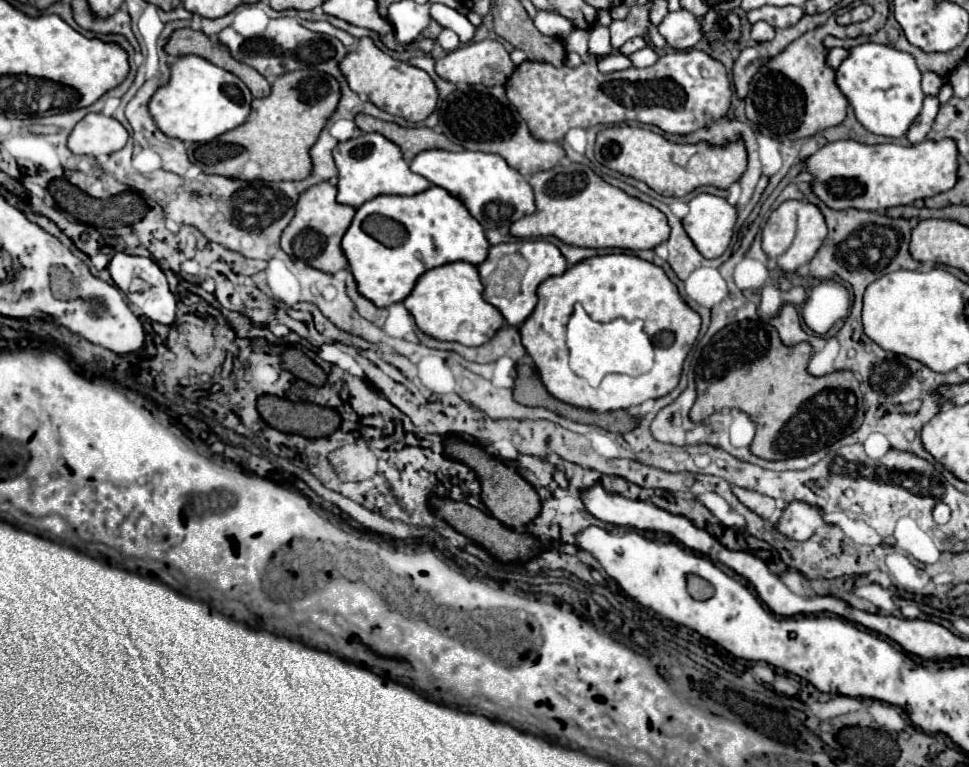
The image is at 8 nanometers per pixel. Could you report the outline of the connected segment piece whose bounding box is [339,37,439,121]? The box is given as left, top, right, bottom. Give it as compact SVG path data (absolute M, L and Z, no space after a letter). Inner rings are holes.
M371 37L359 39L355 51L351 51L341 61L339 67L341 67L343 75L349 79L349 87L355 93L365 95L371 103L375 103L379 109L383 109L391 115L399 115L399 117L405 117L409 121L423 121L437 107L439 91L437 91L433 79L423 69L413 67L413 65L403 63L403 61L395 61L393 57L383 53L373 43Z

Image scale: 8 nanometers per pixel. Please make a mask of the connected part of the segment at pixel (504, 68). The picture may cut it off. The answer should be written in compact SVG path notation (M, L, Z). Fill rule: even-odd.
M483 39L479 43L467 43L455 51L449 51L445 57L437 59L437 63L435 63L435 71L451 83L469 83L469 85L479 83L485 87L505 85L505 81L513 73L513 69L515 69L515 65L513 65L507 49L499 41L491 41L491 39Z

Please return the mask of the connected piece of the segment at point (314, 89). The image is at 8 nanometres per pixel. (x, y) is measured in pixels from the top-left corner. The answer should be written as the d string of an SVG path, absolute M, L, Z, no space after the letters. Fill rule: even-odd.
M299 69L281 75L271 85L271 95L253 99L249 121L223 133L209 143L187 141L189 159L209 175L235 177L243 181L301 181L313 171L309 149L315 145L321 129L335 113L341 99L339 81L331 75Z

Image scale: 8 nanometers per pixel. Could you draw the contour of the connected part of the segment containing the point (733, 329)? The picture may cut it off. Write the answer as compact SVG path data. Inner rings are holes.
M759 319L727 325L715 333L715 339L703 349L695 367L697 401L689 413L691 421L701 423L725 407L741 409L757 423L751 451L771 461L809 455L813 449L831 447L861 427L865 399L861 383L851 371L833 371L823 377L813 377L807 371L811 357L813 347L807 341L787 347L779 339L777 329L767 321ZM805 431L825 431L825 439L799 437L805 435Z

